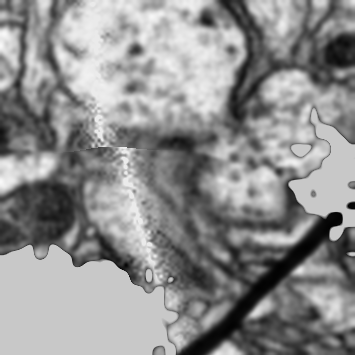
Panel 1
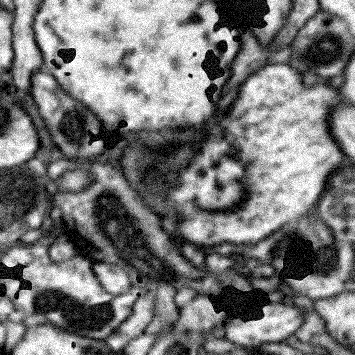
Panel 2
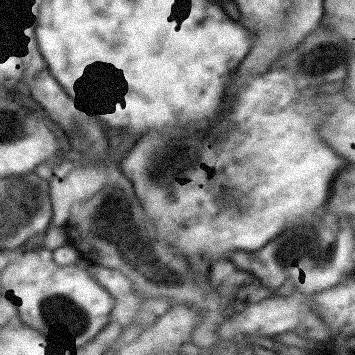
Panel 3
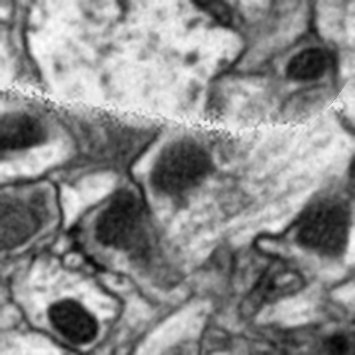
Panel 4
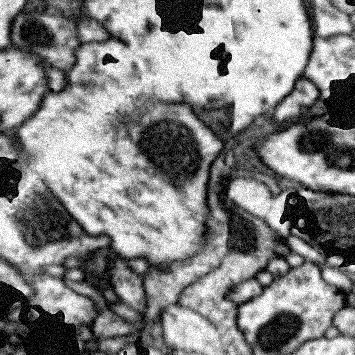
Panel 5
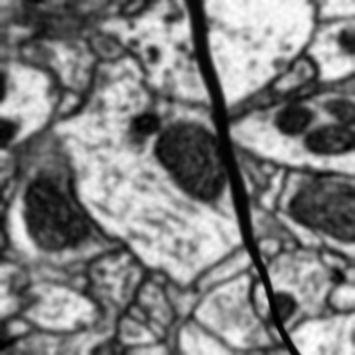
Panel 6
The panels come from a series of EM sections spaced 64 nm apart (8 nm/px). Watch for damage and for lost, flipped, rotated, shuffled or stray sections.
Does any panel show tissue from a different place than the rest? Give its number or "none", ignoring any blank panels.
none

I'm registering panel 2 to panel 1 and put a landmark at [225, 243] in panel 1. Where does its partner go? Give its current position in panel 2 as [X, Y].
[189, 237]

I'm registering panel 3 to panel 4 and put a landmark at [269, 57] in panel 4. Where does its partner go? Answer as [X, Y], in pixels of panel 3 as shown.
[278, 54]

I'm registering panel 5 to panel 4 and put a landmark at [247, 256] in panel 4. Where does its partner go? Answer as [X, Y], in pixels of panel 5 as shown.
[119, 254]

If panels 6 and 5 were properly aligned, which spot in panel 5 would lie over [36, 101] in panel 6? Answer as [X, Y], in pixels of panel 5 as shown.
[30, 83]

